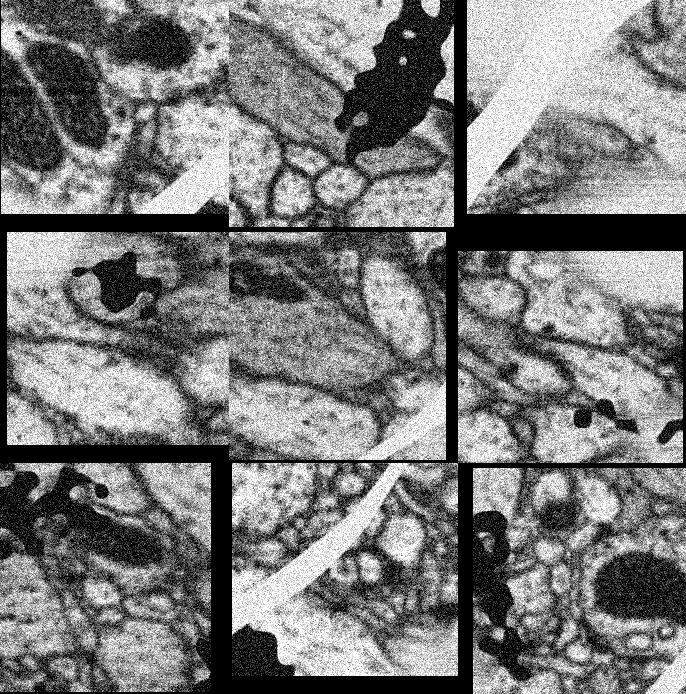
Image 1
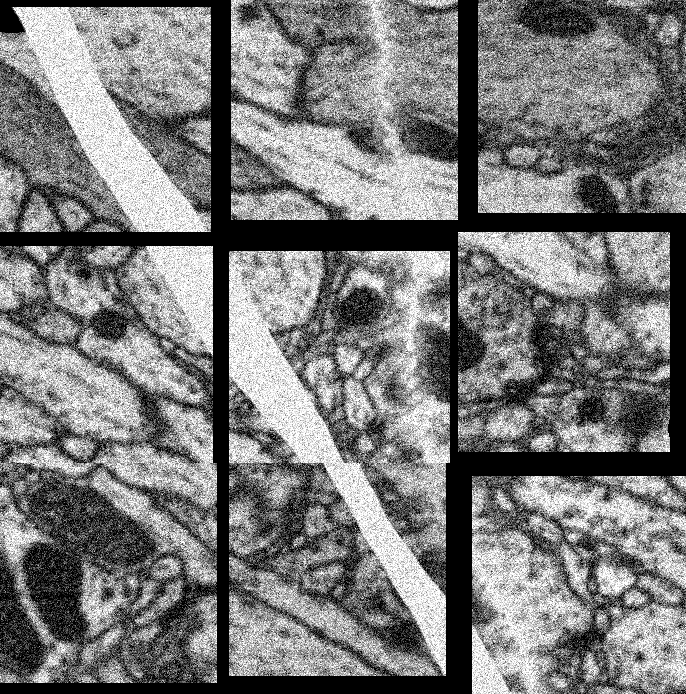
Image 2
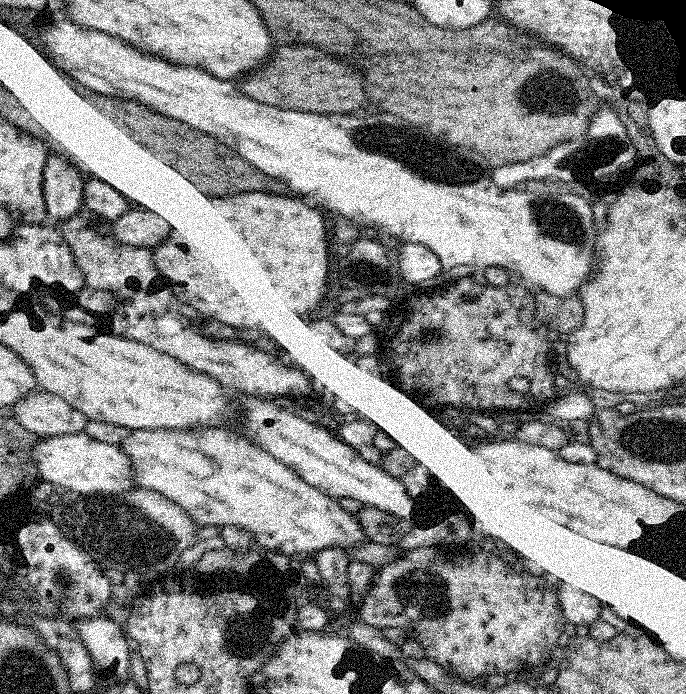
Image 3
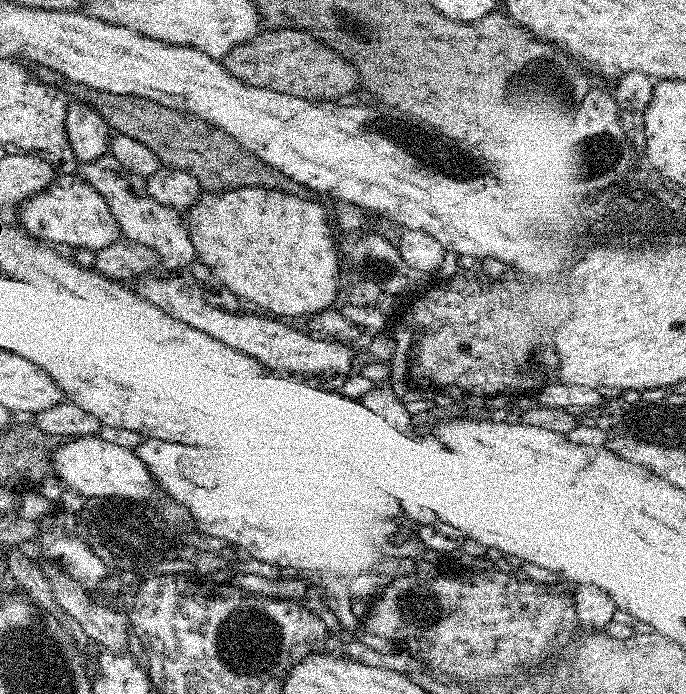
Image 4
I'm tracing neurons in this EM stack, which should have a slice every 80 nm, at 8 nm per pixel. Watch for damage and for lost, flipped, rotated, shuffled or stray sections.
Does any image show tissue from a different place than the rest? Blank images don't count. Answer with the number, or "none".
none

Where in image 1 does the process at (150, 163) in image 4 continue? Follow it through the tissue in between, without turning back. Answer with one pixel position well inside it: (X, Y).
(306, 158)

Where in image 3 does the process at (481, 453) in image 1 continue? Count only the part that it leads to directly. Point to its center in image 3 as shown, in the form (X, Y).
(89, 466)

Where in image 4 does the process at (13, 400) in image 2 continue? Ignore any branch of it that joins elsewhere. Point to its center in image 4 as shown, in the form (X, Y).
(68, 419)

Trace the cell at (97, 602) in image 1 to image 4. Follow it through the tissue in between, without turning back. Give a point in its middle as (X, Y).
(595, 608)

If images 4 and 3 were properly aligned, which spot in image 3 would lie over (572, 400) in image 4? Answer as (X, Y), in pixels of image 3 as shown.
(573, 411)

